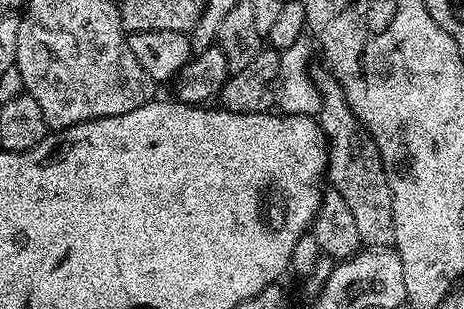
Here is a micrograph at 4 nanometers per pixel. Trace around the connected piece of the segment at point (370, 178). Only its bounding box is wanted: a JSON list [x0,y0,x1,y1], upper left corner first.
[313,67,395,249]

